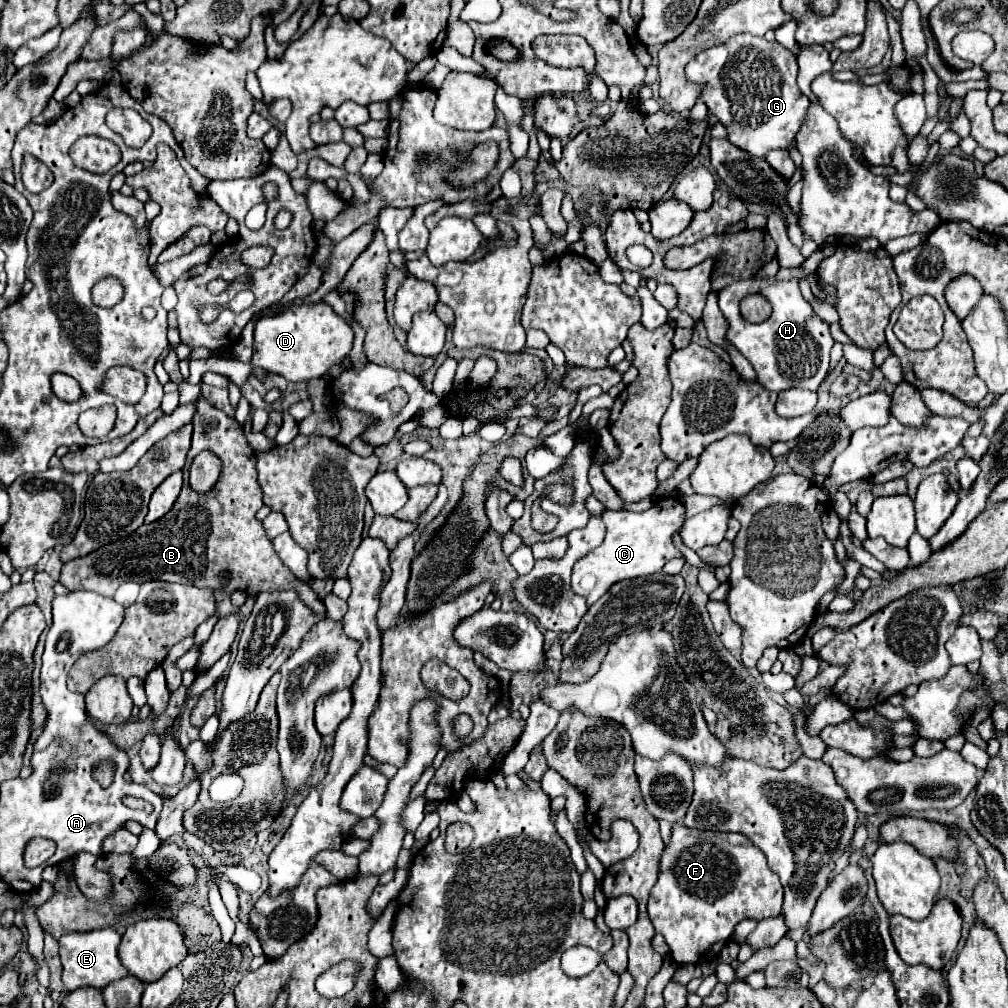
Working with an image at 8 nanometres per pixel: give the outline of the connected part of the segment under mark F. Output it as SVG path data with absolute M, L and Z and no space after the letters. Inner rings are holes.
M674 824L672 844L664 848L660 860L660 876L654 884L648 900L650 920L670 946L672 960L676 964L702 964L714 960L730 940L734 926L744 918L764 920L780 914L782 908L782 884L778 876L766 866L766 856L742 834L714 834L690 830Z

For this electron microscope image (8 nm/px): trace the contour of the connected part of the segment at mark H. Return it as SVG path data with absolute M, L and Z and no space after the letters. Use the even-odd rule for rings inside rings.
M758 278L740 280L718 292L718 304L728 320L726 342L730 342L746 360L754 366L758 374L758 382L770 392L782 392L788 388L806 388L818 390L820 382L828 372L830 348L834 344L830 336L828 324L816 316L814 308L804 300L800 292L800 284L796 278L792 280L776 280L776 278ZM748 294L762 294L772 302L772 316L762 324L750 324L740 316L738 304Z

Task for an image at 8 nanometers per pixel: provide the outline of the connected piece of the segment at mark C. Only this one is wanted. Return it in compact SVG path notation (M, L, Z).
M666 496L654 500L654 506L646 512L604 510L602 520L606 524L604 542L578 560L572 570L572 590L584 596L588 606L602 598L616 582L660 572L668 560L680 556L672 544L672 534L684 522L684 506L678 498Z

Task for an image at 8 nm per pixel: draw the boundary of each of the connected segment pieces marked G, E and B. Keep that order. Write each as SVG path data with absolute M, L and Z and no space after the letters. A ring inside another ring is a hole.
M750 34L734 36L726 44L700 52L688 62L686 76L704 84L702 100L726 126L728 140L754 156L766 156L770 148L788 148L810 106L796 84L796 56L778 42L766 42Z
M102 928L94 932L70 932L64 934L60 940L60 960L62 960L62 982L72 992L76 988L92 986L104 988L114 980L120 980L128 974L128 970L118 960L118 944L120 932L114 928Z
M202 394L198 398L196 410L198 412L192 420L192 448L182 468L184 488L172 510L154 524L144 524L138 530L140 538L128 538L118 546L108 544L82 558L66 562L60 572L60 584L72 592L92 590L104 596L114 596L116 588L124 580L142 582L150 578L192 584L196 588L210 590L224 588L228 596L236 588L254 594L294 588L298 596L302 596L302 604L306 604L312 612L318 612L318 616L324 614L326 608L322 600L314 596L308 584L294 580L294 574L280 562L272 542L266 538L262 522L254 518L254 514L262 508L262 492L256 482L256 454L246 442L242 426L236 418L210 406ZM204 450L216 454L222 460L222 472L210 492L198 494L188 484L188 470L194 456ZM140 546L144 546L144 550ZM224 574L228 574L228 578L224 578Z

